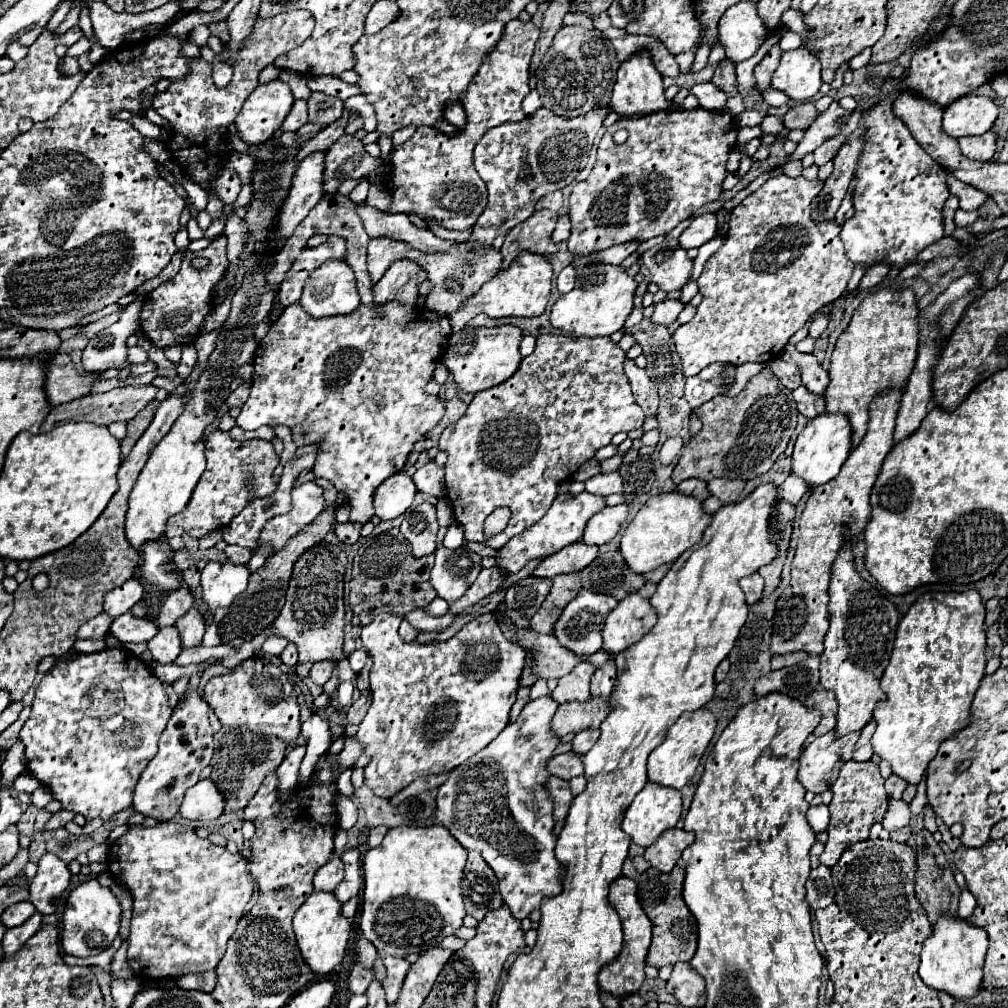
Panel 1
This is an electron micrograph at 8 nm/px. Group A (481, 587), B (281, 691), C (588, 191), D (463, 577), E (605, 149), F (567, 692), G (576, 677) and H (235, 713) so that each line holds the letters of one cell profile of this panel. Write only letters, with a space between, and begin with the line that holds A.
A
B H
C E
D
F G

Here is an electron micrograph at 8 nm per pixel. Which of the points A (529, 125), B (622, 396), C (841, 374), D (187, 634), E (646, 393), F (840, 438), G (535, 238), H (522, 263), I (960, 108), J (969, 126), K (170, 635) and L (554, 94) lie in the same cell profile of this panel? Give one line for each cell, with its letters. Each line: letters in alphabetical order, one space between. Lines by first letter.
A
B
C
D
E
F
G
H
I J
K
L

